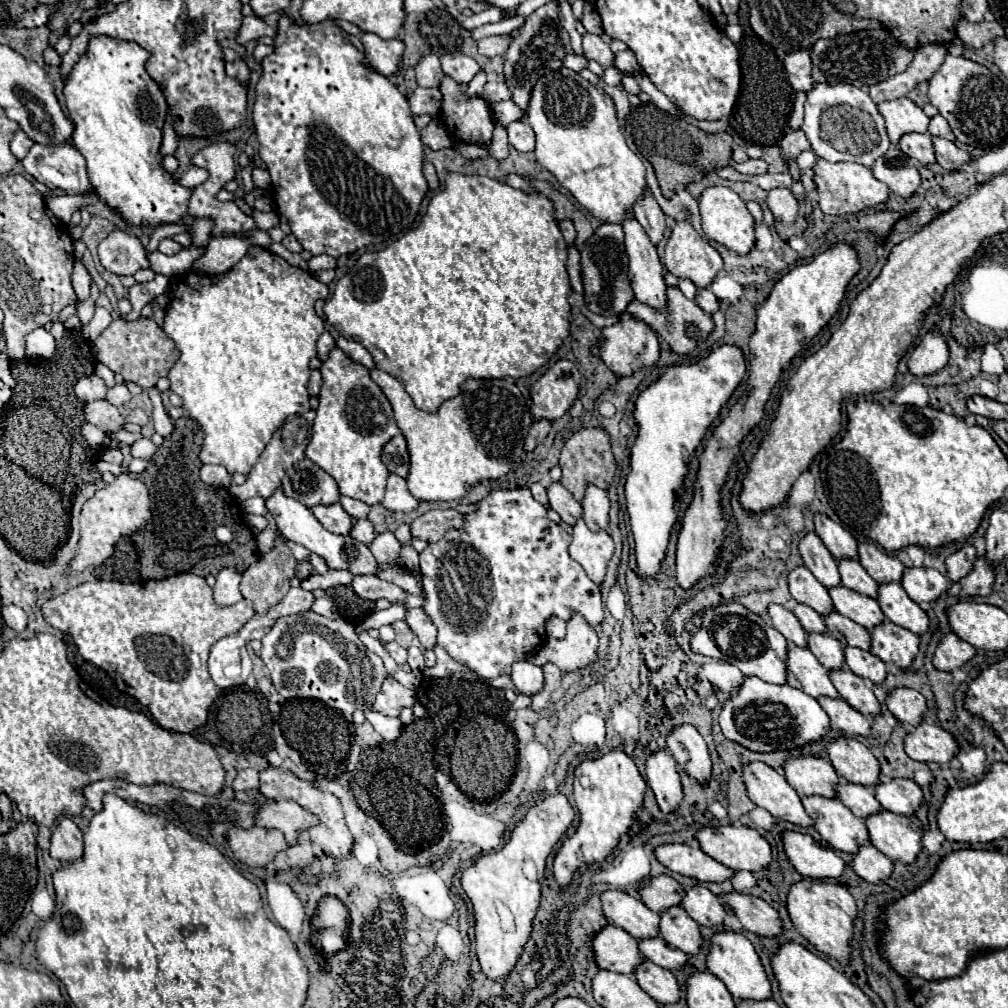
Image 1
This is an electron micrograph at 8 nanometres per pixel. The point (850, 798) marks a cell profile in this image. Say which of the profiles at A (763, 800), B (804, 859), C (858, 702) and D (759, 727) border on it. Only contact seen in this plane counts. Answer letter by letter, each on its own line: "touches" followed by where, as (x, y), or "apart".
A: apart
B: apart
C: apart
D: apart

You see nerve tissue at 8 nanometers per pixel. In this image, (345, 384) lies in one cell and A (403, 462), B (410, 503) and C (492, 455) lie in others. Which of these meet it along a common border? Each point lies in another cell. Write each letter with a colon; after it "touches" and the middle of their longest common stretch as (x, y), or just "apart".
A: touches (381, 453)
B: touches (385, 488)
C: touches (387, 399)

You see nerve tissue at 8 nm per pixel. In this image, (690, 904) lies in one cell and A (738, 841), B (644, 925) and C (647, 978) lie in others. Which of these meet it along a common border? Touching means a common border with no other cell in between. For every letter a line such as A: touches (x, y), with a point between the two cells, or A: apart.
A: apart
B: apart
C: apart

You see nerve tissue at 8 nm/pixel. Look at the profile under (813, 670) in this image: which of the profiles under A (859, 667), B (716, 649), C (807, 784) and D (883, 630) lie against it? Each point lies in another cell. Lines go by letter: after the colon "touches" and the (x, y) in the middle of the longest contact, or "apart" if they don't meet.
A: apart
B: touches (786, 663)
C: apart
D: apart

